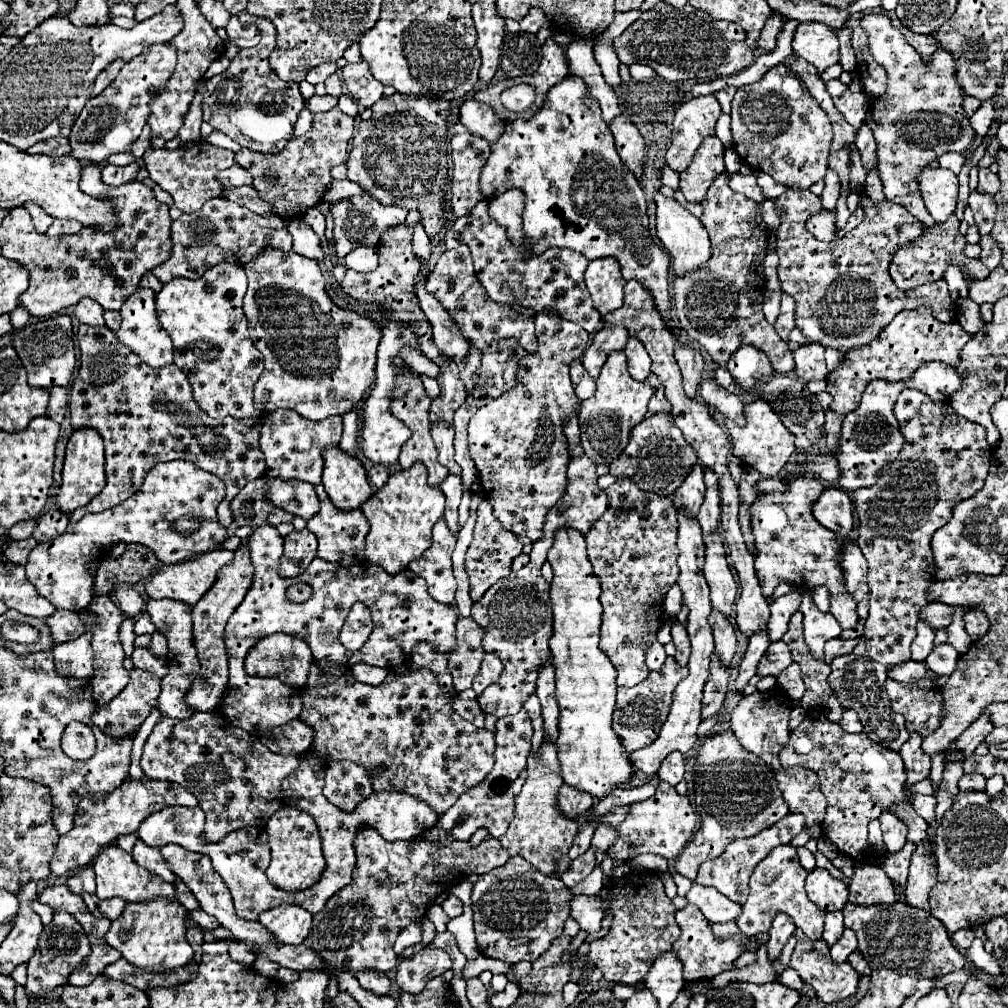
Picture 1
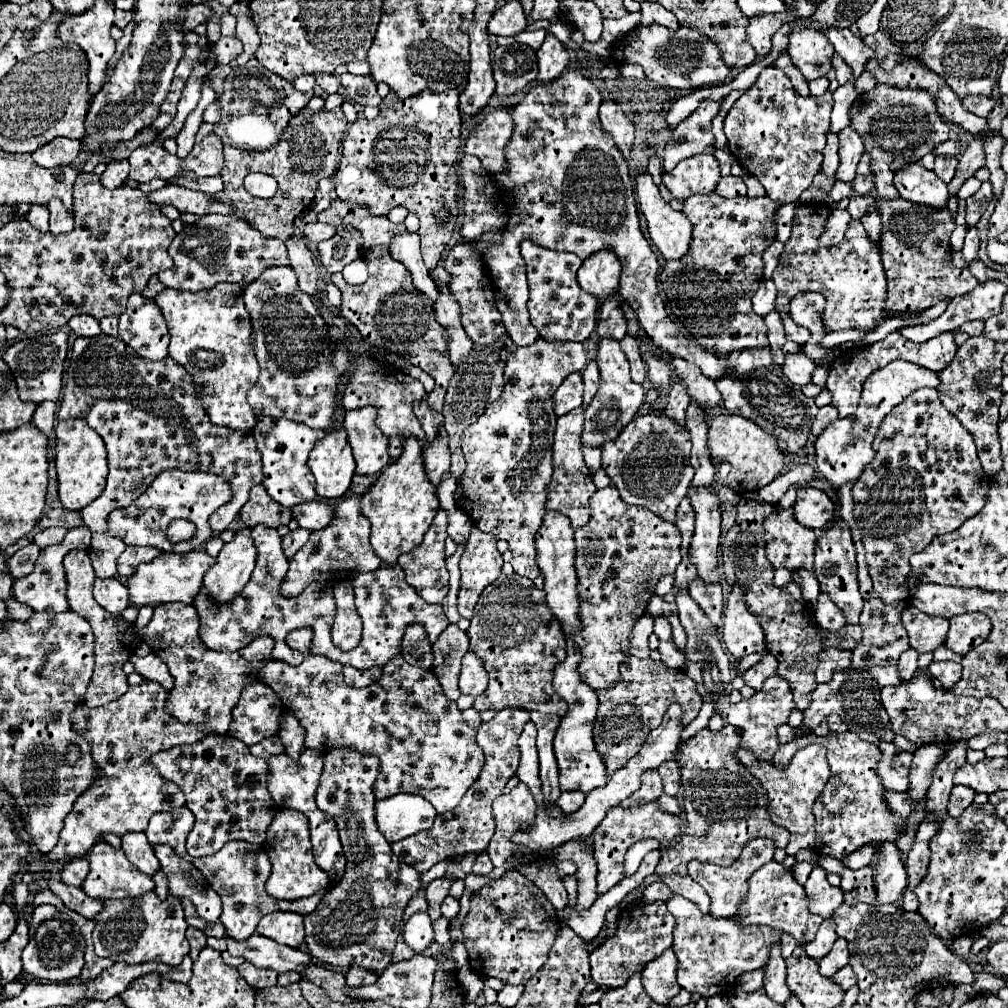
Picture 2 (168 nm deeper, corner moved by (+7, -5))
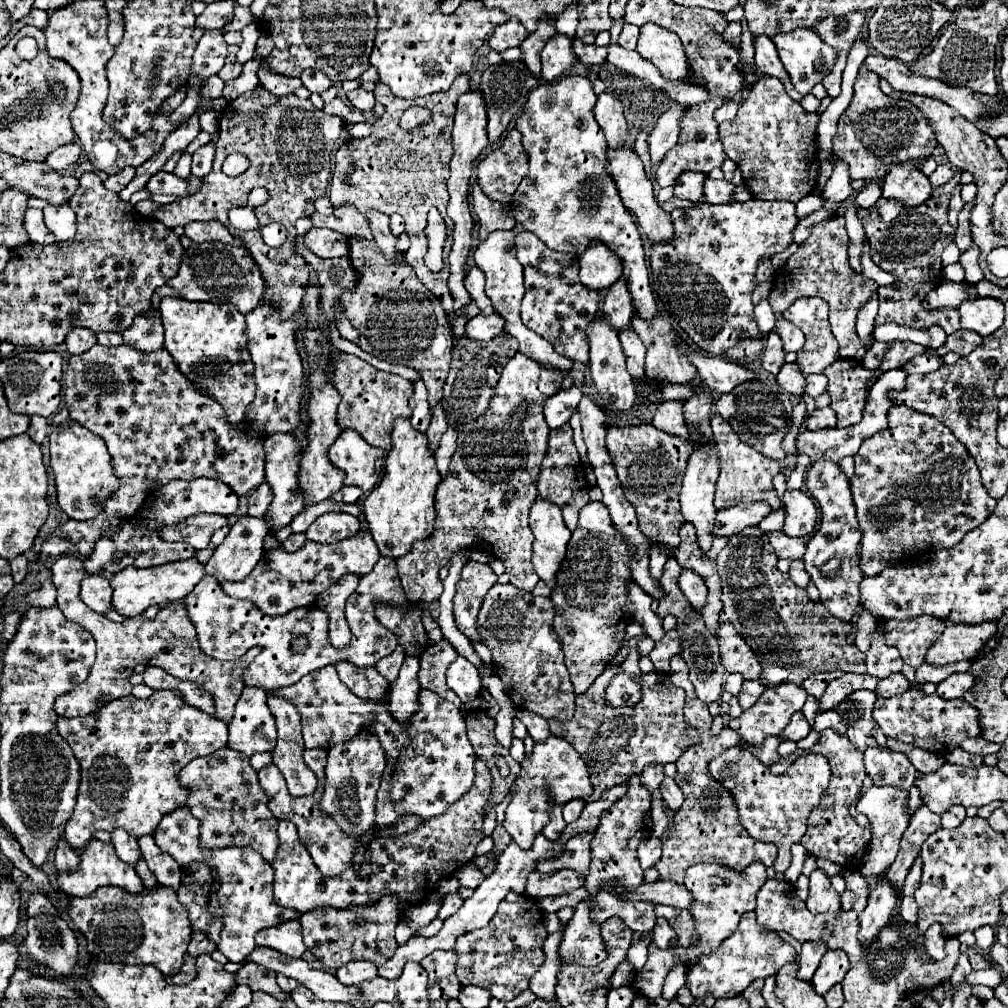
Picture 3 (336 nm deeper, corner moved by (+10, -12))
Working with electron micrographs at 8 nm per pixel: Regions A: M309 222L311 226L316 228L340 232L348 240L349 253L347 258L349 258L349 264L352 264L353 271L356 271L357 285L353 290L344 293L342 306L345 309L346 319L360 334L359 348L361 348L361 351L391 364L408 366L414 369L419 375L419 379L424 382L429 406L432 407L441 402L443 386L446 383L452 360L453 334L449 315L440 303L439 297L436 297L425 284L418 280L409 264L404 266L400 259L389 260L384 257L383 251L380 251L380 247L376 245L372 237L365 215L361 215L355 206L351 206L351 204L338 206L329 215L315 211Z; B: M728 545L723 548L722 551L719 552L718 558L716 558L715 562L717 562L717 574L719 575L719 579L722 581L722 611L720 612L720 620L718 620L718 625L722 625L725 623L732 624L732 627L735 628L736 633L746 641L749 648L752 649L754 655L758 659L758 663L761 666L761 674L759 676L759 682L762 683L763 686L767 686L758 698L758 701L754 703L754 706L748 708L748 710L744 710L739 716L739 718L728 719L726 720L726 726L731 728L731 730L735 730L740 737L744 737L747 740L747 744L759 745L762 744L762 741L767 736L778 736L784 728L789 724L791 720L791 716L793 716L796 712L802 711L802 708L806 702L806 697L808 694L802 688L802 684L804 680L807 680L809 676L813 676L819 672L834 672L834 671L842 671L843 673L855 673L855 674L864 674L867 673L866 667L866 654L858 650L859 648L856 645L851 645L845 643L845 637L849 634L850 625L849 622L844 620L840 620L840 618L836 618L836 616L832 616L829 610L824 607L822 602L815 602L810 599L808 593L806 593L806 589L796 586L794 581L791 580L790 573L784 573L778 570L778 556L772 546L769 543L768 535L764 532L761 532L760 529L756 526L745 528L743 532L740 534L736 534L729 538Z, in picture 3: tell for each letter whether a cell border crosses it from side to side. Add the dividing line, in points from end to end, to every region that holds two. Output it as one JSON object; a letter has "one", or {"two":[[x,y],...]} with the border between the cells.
{"A":"one","B":{"two":[[767,687],[777,686],[784,682],[795,683],[801,687]]}}

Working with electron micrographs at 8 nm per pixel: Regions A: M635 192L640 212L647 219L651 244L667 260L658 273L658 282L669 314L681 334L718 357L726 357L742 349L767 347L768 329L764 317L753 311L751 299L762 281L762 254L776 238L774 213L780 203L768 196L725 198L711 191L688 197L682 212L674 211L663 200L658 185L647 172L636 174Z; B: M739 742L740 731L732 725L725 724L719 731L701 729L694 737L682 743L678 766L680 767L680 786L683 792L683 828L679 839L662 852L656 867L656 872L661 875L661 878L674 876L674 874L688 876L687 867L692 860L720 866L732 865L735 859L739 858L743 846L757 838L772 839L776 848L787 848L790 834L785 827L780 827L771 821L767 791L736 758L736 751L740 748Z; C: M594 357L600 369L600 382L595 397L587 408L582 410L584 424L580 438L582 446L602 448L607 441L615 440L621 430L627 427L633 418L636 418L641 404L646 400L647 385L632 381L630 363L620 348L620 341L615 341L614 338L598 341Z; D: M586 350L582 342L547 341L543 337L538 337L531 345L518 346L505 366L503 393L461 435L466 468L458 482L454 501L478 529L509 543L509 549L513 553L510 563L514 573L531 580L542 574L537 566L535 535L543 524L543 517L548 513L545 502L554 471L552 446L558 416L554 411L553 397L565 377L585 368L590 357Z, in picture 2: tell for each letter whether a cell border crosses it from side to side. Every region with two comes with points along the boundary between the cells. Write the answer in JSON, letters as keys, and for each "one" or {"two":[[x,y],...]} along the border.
{"A":{"two":[[682,211],[692,227],[690,246],[682,257],[667,260]]},"B":"one","C":"one","D":"one"}

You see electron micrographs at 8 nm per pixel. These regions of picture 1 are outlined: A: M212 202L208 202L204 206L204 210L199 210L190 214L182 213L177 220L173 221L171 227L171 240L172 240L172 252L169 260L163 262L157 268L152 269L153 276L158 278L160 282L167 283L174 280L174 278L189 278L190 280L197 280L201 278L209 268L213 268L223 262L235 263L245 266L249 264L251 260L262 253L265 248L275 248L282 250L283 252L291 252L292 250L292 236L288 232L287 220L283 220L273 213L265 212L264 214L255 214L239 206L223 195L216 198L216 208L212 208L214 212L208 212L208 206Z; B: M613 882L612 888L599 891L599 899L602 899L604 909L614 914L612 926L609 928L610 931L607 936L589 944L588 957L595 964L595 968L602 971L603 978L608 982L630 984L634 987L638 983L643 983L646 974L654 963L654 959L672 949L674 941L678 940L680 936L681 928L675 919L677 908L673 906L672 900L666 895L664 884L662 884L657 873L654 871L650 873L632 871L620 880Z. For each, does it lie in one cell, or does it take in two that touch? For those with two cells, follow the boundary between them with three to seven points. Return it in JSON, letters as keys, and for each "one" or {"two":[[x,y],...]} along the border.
{"A":"one","B":"one"}

